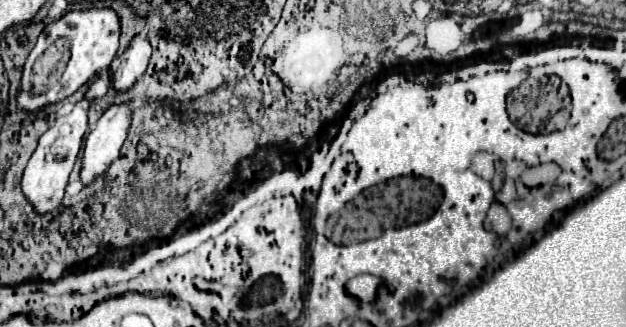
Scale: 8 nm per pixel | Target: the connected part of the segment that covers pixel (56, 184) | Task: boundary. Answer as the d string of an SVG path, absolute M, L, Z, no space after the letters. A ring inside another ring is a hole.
M104 69L104 71L100 71L98 79L90 85L86 99L76 103L74 111L70 115L58 117L56 123L40 137L40 143L38 143L34 155L30 157L30 161L24 169L24 177L22 177L22 193L26 195L28 203L32 203L34 213L48 215L60 207L62 197L64 197L64 187L68 183L68 175L74 167L74 161L76 161L80 145L82 145L82 137L88 129L88 105L90 105L88 97L92 97L92 99L102 97L108 91L108 87L110 87L110 71Z

